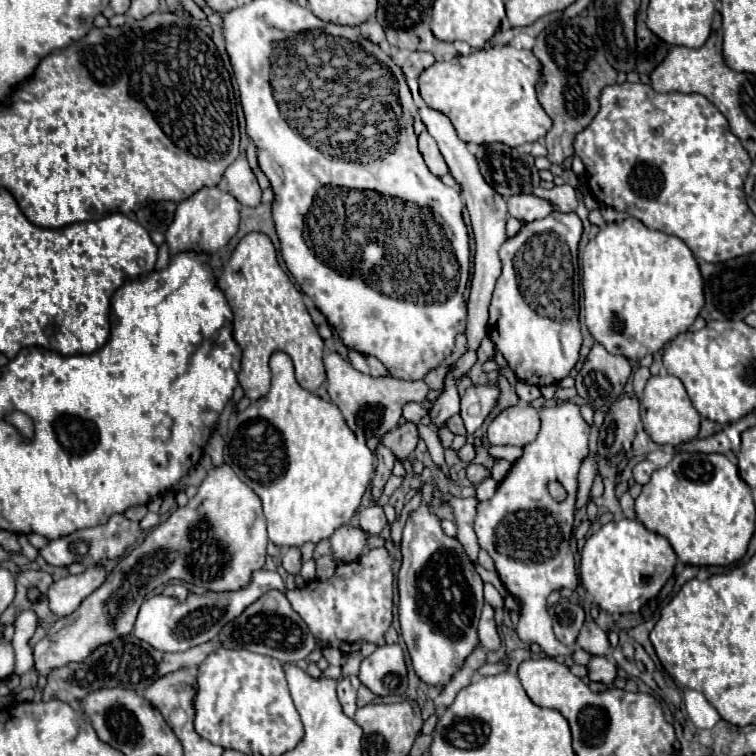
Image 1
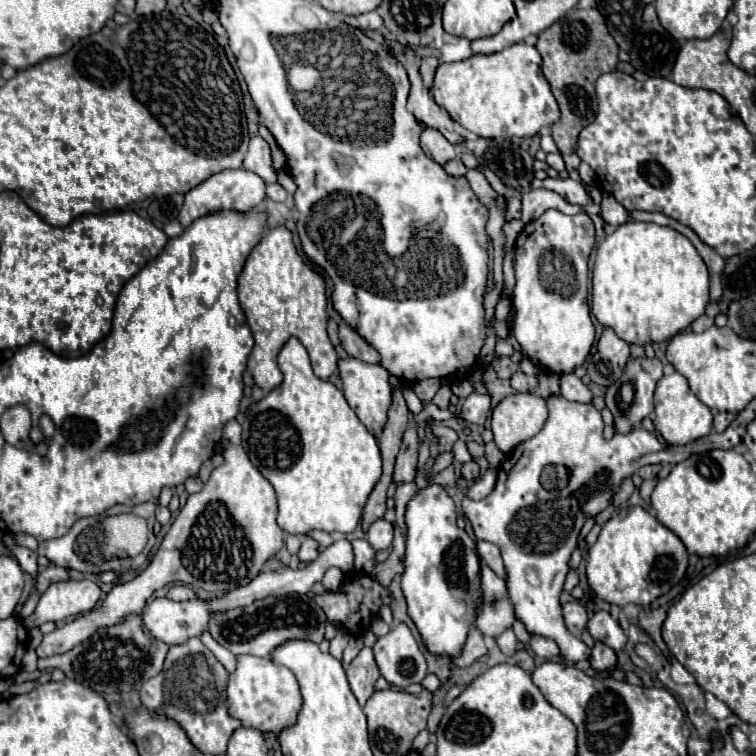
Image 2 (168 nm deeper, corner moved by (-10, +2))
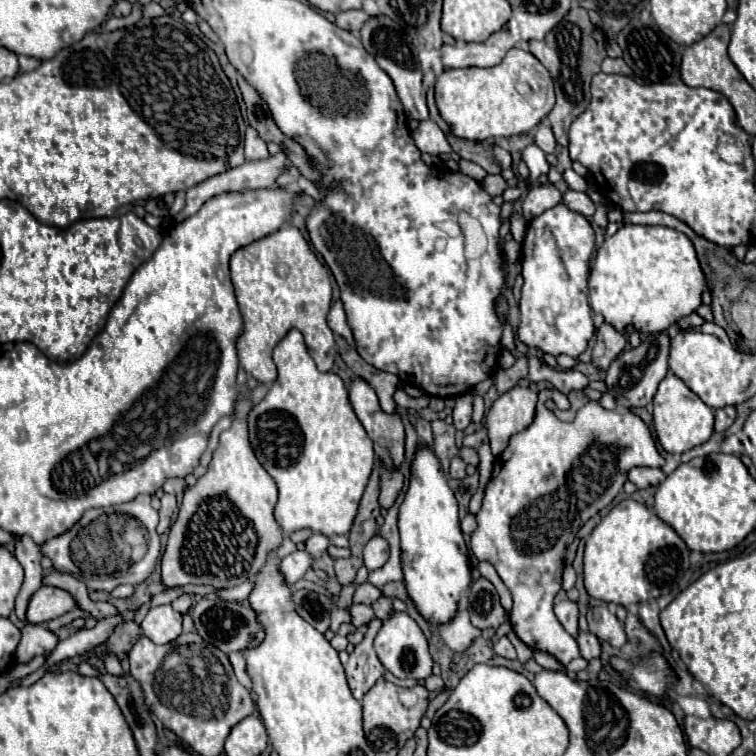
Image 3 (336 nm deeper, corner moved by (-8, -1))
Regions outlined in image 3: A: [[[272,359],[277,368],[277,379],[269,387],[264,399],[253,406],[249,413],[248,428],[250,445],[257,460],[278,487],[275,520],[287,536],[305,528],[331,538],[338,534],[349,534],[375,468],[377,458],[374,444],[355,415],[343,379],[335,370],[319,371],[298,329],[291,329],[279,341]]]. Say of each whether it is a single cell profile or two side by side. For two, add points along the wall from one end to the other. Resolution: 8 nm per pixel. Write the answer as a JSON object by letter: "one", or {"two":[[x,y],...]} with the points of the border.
{"A":"one"}

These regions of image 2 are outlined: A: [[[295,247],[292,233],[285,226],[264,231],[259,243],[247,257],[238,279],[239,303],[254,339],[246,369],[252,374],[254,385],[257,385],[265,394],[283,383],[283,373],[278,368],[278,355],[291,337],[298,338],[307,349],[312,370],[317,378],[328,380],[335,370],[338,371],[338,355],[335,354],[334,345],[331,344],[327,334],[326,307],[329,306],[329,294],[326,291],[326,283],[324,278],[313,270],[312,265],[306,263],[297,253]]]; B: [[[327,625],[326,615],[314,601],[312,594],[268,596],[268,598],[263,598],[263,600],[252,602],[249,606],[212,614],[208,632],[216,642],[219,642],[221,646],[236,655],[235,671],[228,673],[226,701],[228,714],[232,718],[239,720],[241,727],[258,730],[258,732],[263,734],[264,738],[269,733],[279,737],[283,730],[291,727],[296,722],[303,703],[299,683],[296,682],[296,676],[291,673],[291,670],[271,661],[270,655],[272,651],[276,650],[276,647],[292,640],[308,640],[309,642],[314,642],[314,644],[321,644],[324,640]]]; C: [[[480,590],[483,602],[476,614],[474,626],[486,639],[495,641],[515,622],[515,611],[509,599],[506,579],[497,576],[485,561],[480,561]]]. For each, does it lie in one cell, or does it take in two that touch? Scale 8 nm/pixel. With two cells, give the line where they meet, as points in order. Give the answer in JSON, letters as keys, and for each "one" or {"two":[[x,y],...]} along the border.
{"A":"one","B":{"two":[[236,655],[251,653],[253,655],[269,657]]},"C":"one"}

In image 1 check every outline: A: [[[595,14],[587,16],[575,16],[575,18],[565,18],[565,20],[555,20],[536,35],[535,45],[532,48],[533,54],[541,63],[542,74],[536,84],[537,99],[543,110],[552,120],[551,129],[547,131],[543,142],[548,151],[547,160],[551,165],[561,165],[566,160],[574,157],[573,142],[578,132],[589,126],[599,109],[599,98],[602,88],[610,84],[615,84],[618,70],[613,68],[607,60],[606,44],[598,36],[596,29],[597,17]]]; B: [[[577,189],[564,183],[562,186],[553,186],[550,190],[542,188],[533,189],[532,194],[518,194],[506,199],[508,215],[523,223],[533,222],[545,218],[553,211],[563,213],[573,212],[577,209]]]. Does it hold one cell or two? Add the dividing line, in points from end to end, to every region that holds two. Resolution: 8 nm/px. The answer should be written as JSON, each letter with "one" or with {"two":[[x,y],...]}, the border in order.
{"A":"one","B":{"two":[[532,193],[546,199],[554,210]]}}

